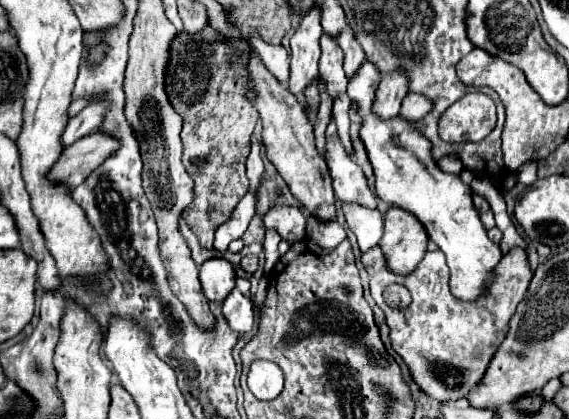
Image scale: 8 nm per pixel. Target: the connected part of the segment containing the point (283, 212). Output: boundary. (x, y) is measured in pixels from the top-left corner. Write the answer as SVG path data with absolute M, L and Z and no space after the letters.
M272 206L264 214L262 222L266 228L276 230L288 244L306 238L306 214L296 206Z

